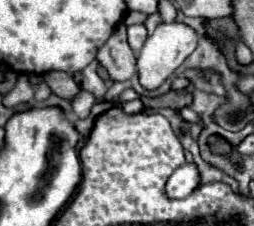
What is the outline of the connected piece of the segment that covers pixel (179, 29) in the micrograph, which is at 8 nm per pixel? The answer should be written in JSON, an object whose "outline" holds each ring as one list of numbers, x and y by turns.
{"outline":[[162,23,156,27,156,31,146,39,142,51,138,53,138,77,140,77,140,85,146,91,154,91,158,89,180,65,182,61,194,51,198,43,198,35,182,23]]}

